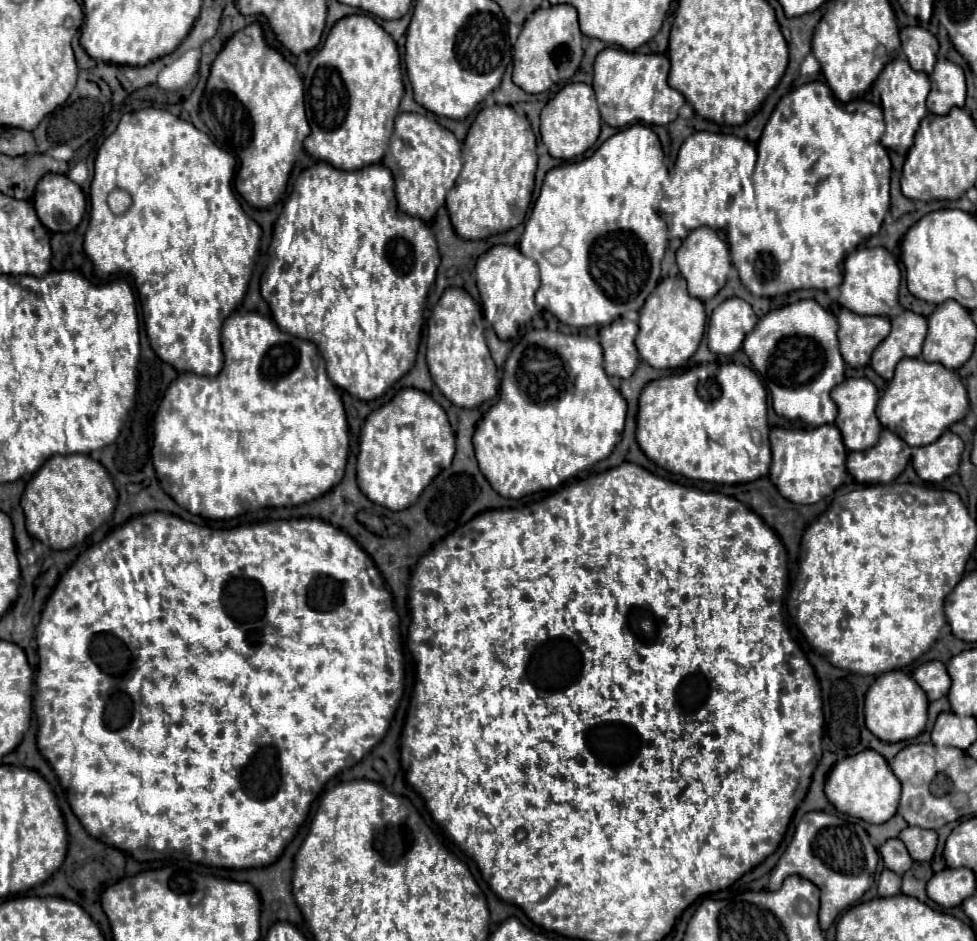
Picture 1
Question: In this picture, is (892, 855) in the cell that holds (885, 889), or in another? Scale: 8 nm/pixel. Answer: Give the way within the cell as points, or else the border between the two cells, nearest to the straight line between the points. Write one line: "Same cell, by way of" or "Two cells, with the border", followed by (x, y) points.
Two cells, with the border (882, 868), (896, 872), (899, 876), (902, 877)

